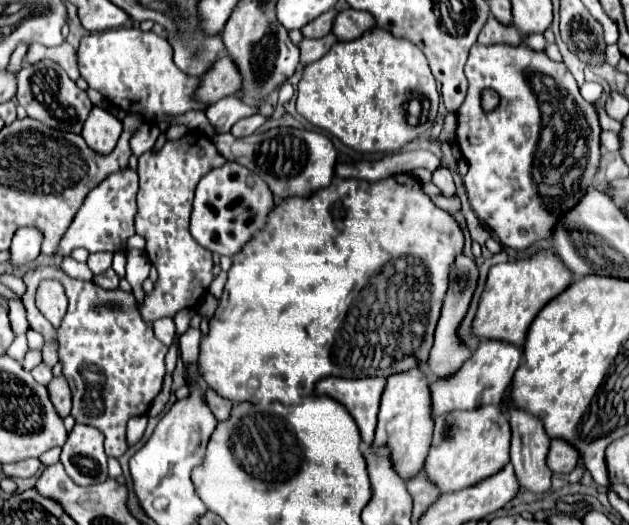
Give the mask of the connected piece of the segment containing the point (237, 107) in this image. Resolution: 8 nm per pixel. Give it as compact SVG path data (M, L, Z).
M226 96L222 100L216 102L216 106L210 106L206 110L206 118L210 120L210 124L214 126L216 134L228 134L230 128L242 120L242 118L248 118L252 114L256 114L258 108L256 106L250 106L234 96Z

